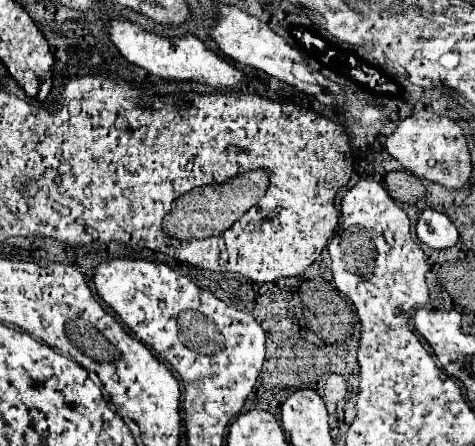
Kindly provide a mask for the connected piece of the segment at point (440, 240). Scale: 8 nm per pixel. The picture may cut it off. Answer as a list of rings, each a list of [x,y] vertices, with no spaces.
[[[425,209],[421,213],[415,231],[419,241],[431,249],[449,249],[459,241],[457,227],[447,219],[447,215],[433,209]]]

